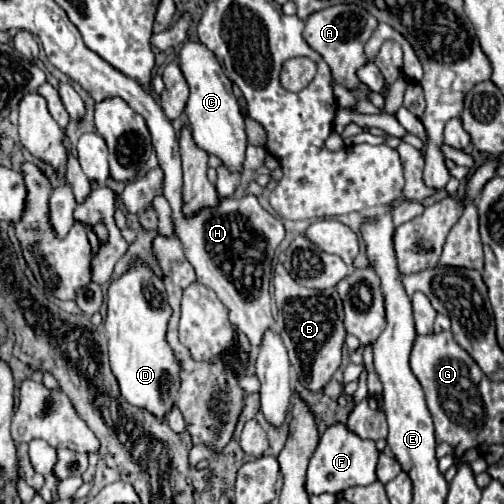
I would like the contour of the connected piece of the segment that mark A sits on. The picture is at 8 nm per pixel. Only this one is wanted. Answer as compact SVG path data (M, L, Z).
M340 4L340 6L330 6L330 8L324 8L320 12L314 12L306 20L304 40L330 66L334 82L348 88L348 90L354 90L354 88L358 88L362 84L356 72L364 64L370 62L366 58L366 54L364 54L364 46L366 46L366 42L370 40L370 36L374 34L376 28L378 28L378 20L368 10L364 10L364 8L356 6L356 4Z

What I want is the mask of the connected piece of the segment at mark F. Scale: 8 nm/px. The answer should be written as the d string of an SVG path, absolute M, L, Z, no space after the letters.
M336 422L326 428L320 438L320 444L308 464L306 476L306 492L308 494L324 494L324 492L340 492L350 486L368 486L376 482L376 462L378 450L372 440L362 440L358 434L348 430L346 422Z

